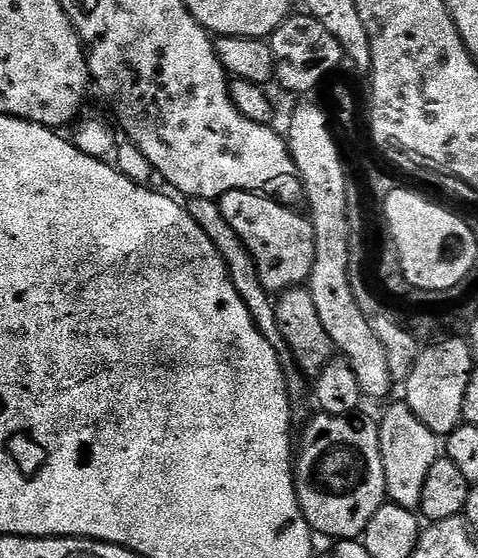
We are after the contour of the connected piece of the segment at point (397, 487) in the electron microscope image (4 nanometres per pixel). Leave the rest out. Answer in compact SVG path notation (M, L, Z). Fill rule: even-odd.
M403 401L393 404L383 419L378 420L378 425L387 499L399 507L418 508L421 489L425 489L425 477L429 477L429 469L433 469L435 460L441 455L440 436L434 435Z

